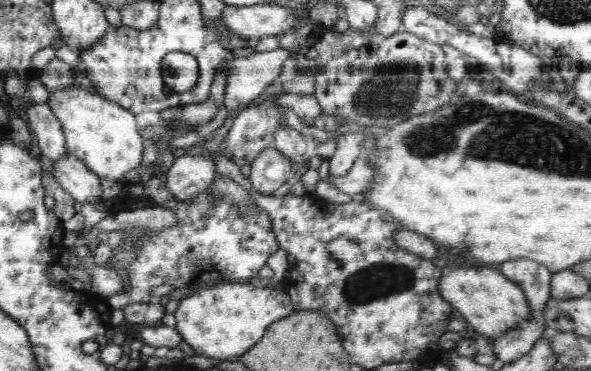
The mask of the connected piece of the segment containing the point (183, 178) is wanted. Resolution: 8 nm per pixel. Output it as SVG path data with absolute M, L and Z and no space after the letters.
M183 155L176 158L173 164L169 167L165 176L165 189L170 196L173 196L177 201L193 201L202 191L209 189L211 182L216 176L216 166L211 159L203 157L203 155Z

